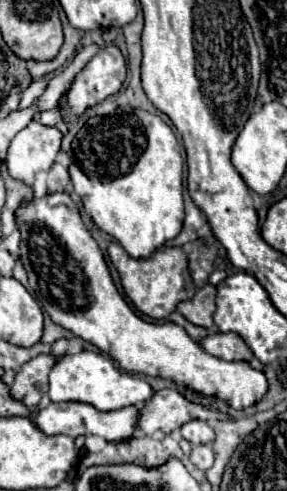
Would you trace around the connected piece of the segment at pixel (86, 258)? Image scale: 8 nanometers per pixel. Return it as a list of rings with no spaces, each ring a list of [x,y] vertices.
[[[55,193],[55,195],[47,195],[41,201],[31,199],[29,203],[23,203],[17,213],[17,227],[21,231],[21,261],[29,275],[29,287],[37,303],[51,315],[51,319],[57,325],[65,327],[75,337],[81,337],[83,341],[89,341],[95,347],[99,347],[125,371],[135,371],[149,377],[175,381],[183,389],[189,389],[197,395],[217,397],[233,409],[247,409],[253,403],[263,399],[263,395],[269,389],[263,371],[253,369],[247,361],[223,361],[219,357],[213,357],[199,343],[195,343],[181,325],[173,321],[165,321],[165,323],[145,321],[125,303],[125,299],[121,297],[121,293],[113,283],[113,277],[109,273],[109,267],[103,259],[97,241],[85,229],[81,215],[67,193]]]

